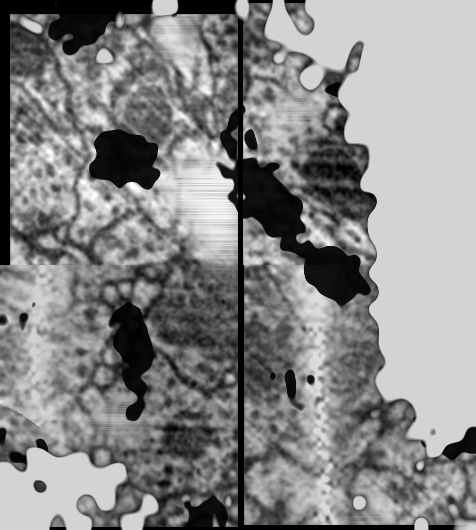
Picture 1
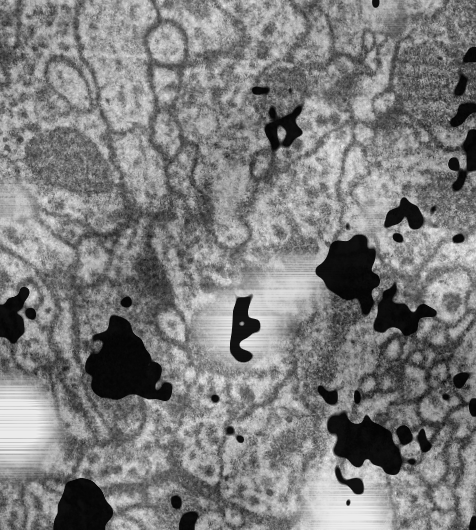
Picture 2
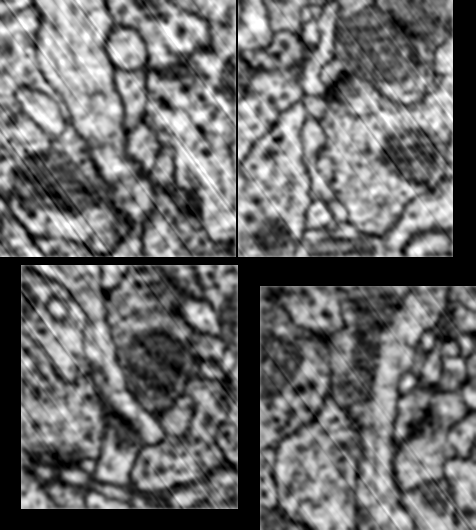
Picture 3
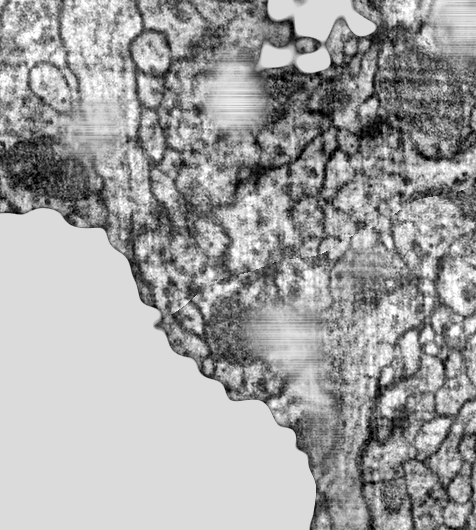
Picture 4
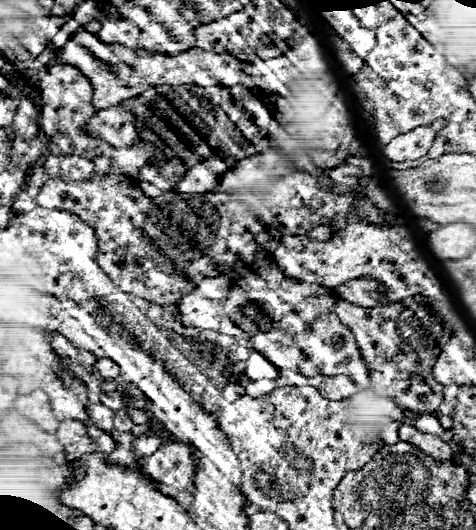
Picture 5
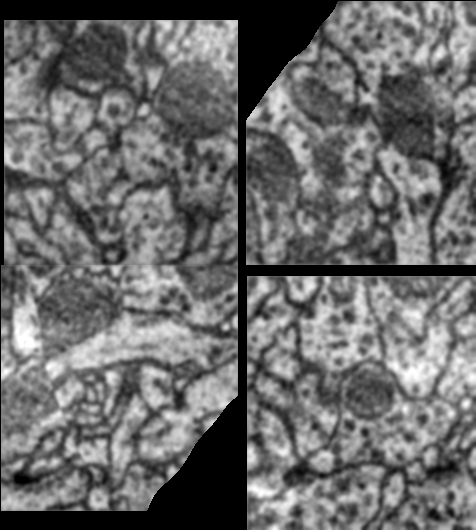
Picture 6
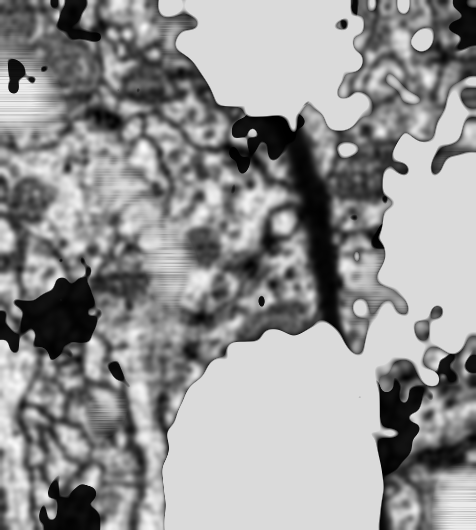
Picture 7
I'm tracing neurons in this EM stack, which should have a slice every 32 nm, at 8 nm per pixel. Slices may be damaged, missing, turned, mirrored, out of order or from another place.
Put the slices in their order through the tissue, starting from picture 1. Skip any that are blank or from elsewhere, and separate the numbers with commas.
1, 6, 5, 3, 2, 4, 7

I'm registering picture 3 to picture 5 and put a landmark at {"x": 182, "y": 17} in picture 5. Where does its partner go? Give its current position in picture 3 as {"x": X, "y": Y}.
{"x": 62, "y": 396}

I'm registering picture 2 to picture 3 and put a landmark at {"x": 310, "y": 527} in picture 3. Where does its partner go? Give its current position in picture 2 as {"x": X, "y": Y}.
{"x": 248, "y": 512}

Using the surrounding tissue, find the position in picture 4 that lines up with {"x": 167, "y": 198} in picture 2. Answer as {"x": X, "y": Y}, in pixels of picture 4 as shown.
{"x": 151, "y": 205}

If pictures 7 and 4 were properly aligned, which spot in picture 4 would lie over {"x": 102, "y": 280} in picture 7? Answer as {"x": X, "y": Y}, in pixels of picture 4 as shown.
{"x": 403, "y": 277}

